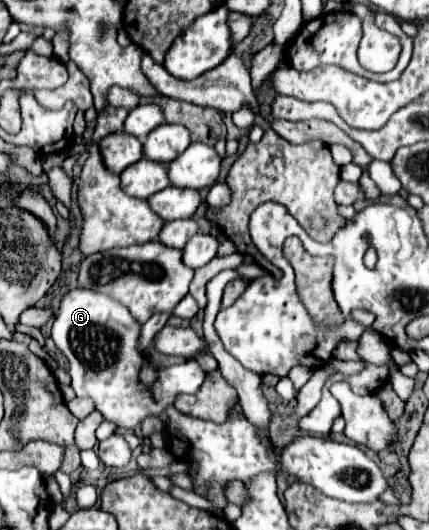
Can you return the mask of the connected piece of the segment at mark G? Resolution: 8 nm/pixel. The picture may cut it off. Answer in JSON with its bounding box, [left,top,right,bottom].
[52,287,206,429]

